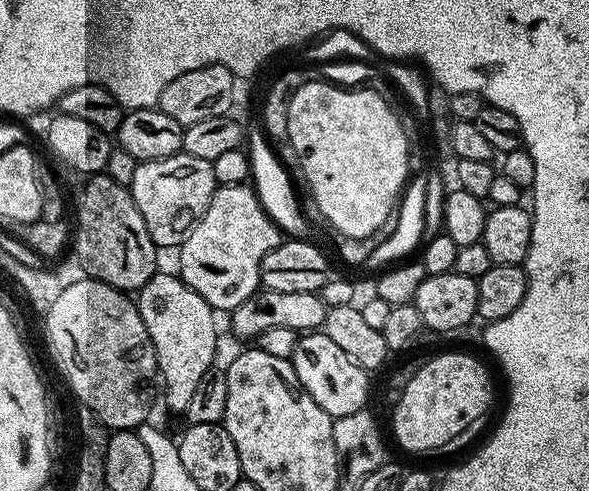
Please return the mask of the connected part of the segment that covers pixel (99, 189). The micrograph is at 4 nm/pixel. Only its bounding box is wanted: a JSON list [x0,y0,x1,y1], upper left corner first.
[73,172,157,292]

